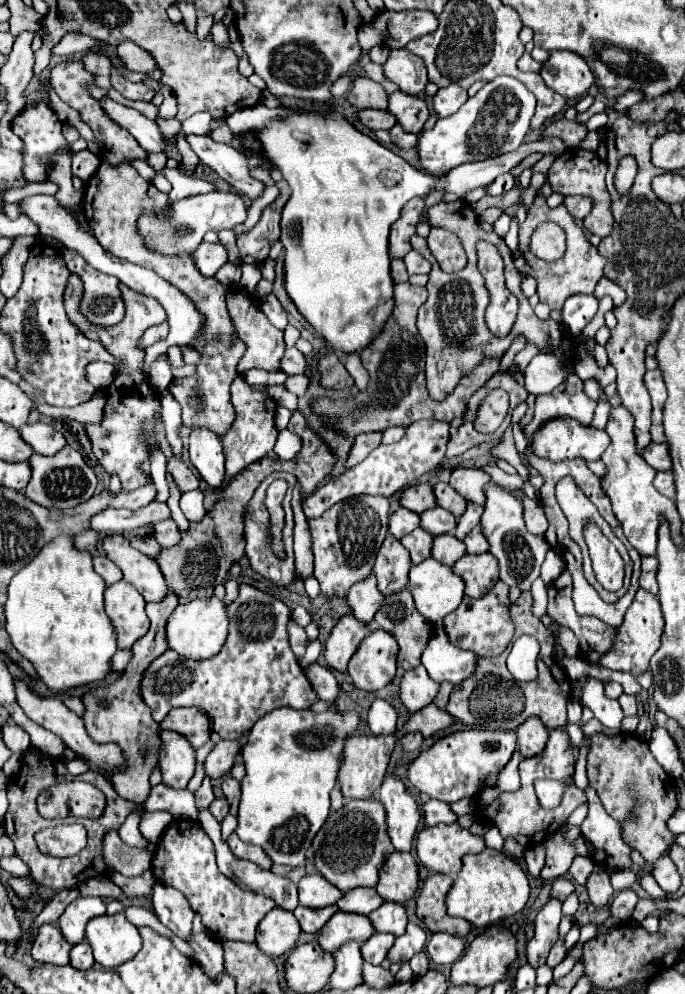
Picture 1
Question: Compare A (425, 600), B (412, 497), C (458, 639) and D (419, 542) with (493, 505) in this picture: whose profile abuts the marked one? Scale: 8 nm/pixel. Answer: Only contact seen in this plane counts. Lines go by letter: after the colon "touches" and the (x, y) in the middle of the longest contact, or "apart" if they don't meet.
A: apart
B: apart
C: touches (505, 583)
D: apart

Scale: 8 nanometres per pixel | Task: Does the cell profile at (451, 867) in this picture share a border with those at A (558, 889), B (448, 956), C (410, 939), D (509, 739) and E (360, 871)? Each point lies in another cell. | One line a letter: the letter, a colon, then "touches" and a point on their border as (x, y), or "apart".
A: apart
B: apart
C: apart
D: apart
E: apart

